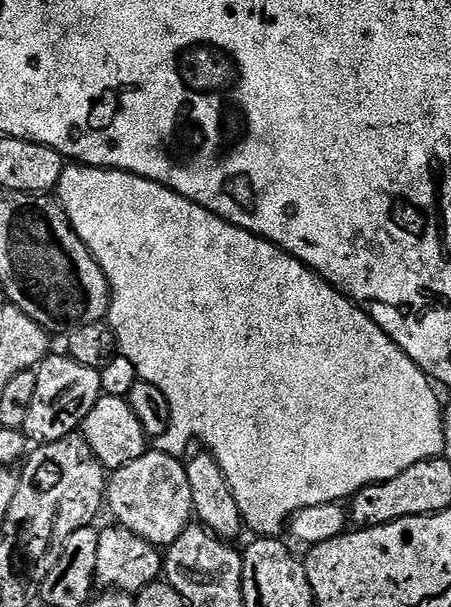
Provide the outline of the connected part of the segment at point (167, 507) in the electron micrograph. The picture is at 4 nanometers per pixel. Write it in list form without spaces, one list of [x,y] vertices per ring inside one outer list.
[[[158,449],[148,450],[133,463],[114,470],[108,478],[105,503],[114,515],[112,518],[124,529],[133,531],[159,549],[166,549],[175,543],[192,524],[192,501],[186,464],[180,458]]]

